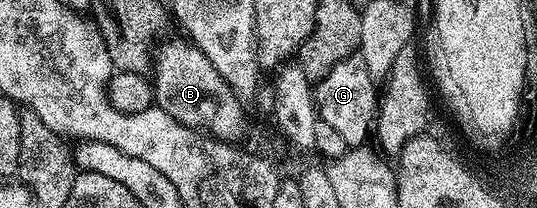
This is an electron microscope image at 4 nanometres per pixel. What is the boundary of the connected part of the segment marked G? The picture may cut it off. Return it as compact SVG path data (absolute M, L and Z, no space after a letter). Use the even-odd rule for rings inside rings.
M356 52L333 64L325 77L314 83L317 118L334 128L348 148L362 147L366 143L363 141L366 140L367 133L370 135L376 125L381 94L379 90L375 91L375 82L376 75L371 74L362 55Z

